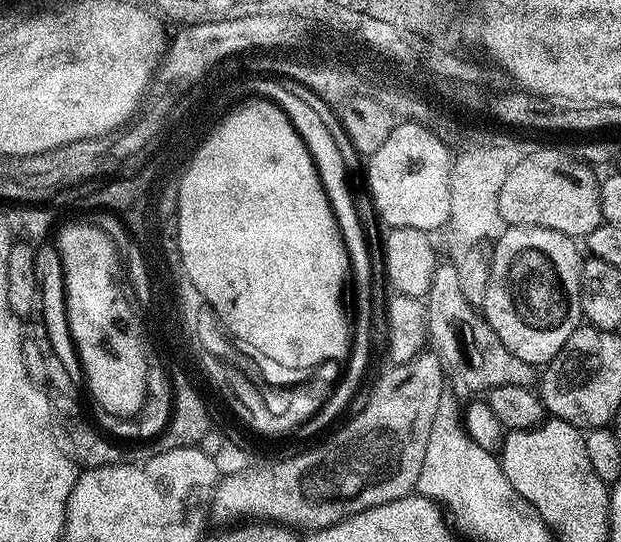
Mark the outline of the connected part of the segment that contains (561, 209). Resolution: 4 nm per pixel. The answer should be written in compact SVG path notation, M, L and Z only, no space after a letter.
M537 149L526 152L522 161L512 167L510 173L498 189L498 213L505 220L506 226L534 225L559 231L574 239L585 239L601 220L601 186L599 177L589 165L577 161L565 149Z

